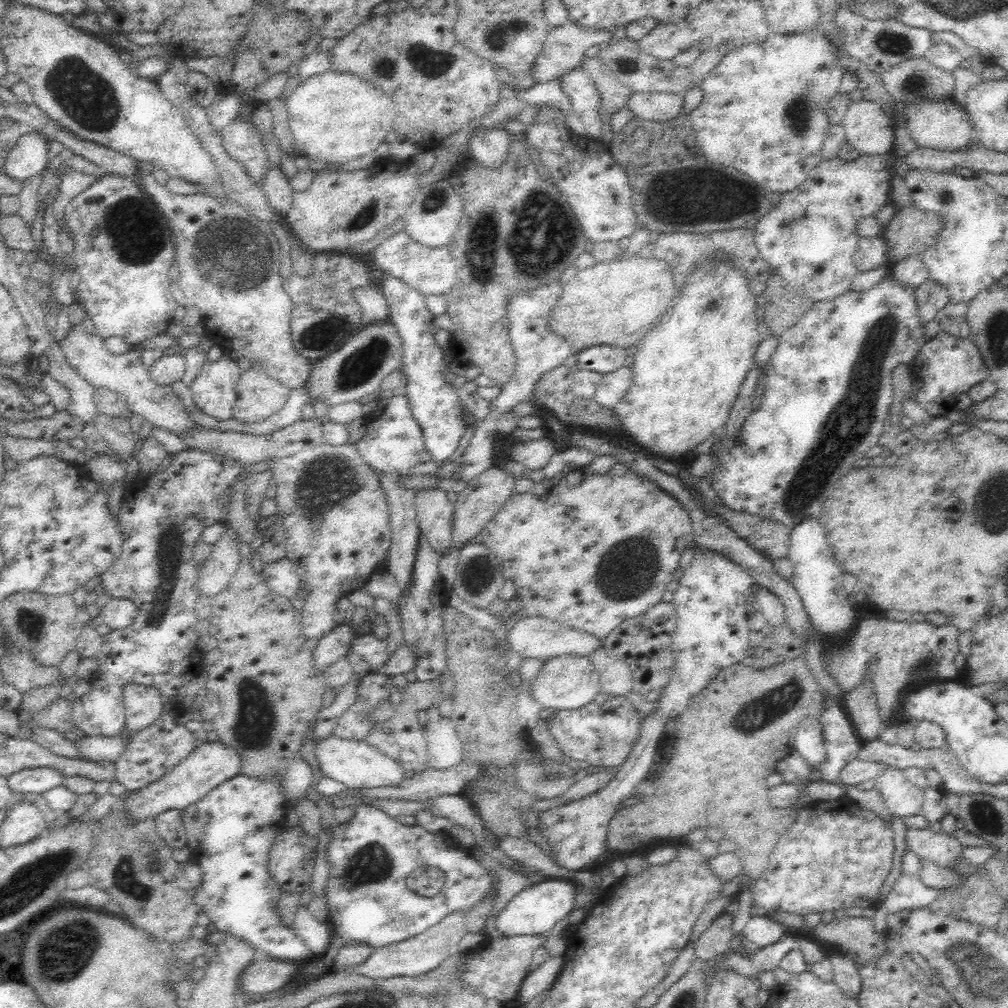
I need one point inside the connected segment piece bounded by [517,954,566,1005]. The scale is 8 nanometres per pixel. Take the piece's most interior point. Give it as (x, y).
(543, 978)

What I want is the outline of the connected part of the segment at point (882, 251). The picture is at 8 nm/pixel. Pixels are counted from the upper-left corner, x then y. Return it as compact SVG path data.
M882 236L878 238L859 238L856 254L853 254L856 271L876 271L878 268L888 264L886 254L888 245Z

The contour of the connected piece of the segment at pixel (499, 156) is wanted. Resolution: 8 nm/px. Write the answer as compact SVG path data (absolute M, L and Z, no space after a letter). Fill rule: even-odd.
M488 127L485 133L479 134L472 139L468 138L469 146L472 146L473 158L479 165L485 166L485 168L502 168L508 154L510 154L510 135L504 129L494 129Z

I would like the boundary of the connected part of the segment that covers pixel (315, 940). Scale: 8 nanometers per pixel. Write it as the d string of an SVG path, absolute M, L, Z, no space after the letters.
M298 908L292 924L298 935L311 950L312 954L328 952L331 944L331 925L319 921L307 908Z

